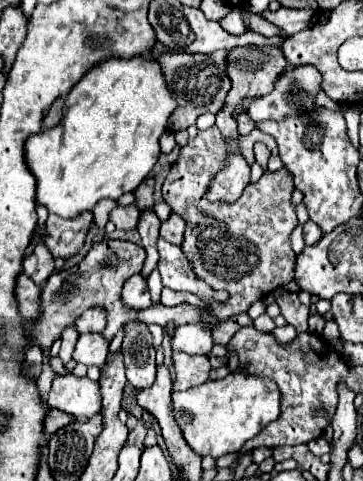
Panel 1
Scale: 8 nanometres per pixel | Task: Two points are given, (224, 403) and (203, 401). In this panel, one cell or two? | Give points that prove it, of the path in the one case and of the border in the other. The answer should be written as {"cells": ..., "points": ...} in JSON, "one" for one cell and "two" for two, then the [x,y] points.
{"cells":"one","points":[[210,402]]}

